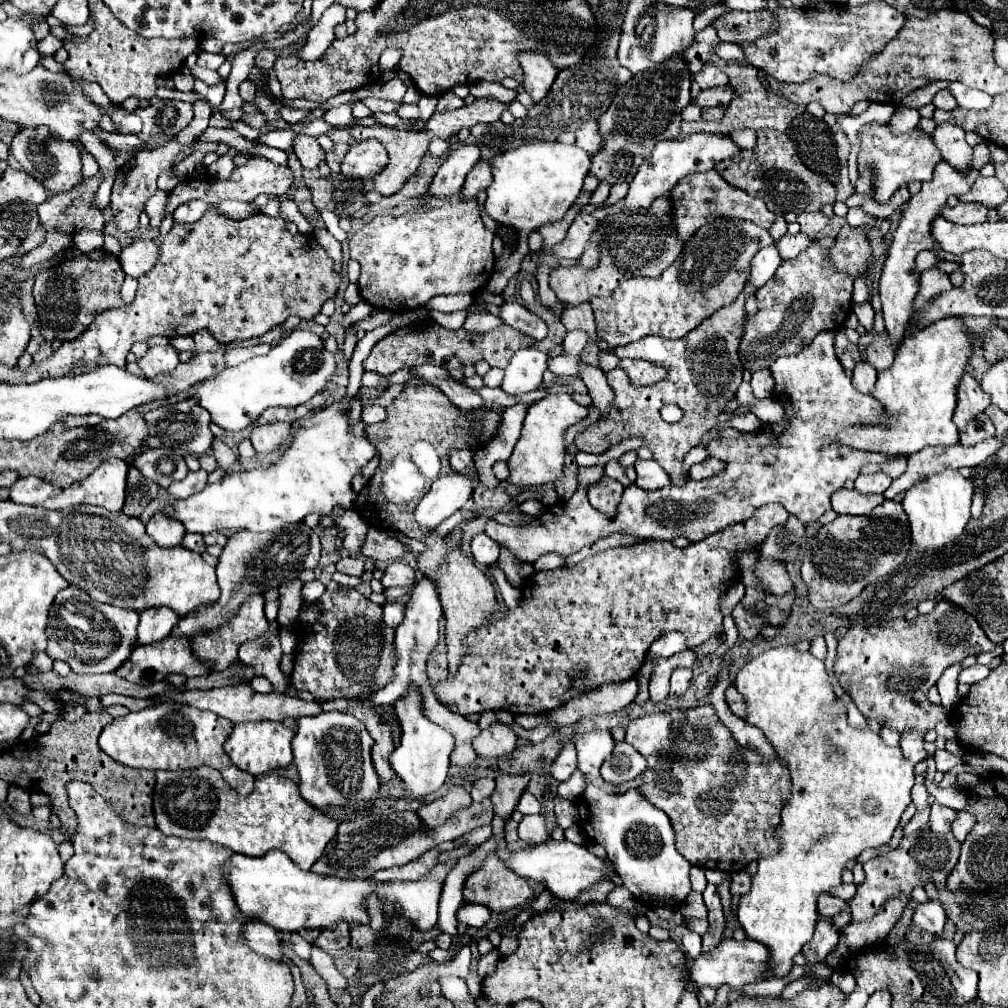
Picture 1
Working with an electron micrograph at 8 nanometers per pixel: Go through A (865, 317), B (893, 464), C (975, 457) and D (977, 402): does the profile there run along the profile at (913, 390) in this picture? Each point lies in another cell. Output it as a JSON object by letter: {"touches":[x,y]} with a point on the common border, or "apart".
{"A":"apart","B":{"touches":[898,454]},"C":{"touches":[933,445]},"D":{"touches":[956,402]}}

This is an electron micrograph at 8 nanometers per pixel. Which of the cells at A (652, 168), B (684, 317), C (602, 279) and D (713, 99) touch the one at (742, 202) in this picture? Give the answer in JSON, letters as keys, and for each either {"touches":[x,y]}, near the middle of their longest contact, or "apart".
{"A":{"touches":[686,174]},"B":{"touches":[727,217]},"C":{"touches":[674,219]},"D":"apart"}

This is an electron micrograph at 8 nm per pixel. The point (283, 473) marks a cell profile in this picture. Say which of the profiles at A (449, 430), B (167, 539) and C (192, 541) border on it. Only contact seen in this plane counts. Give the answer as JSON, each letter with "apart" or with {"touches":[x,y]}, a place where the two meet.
{"A":{"touches":[370,440]},"B":{"touches":[177,521]},"C":{"touches":[194,532]}}

